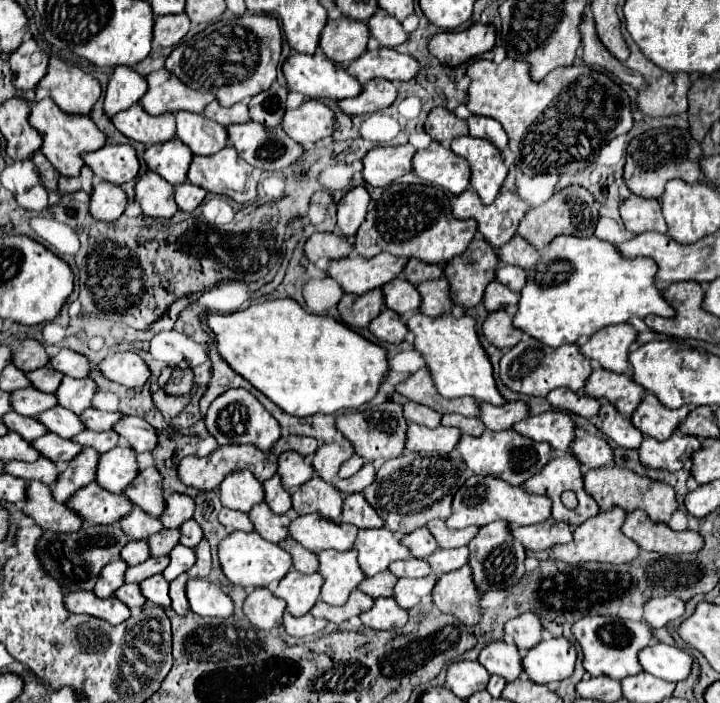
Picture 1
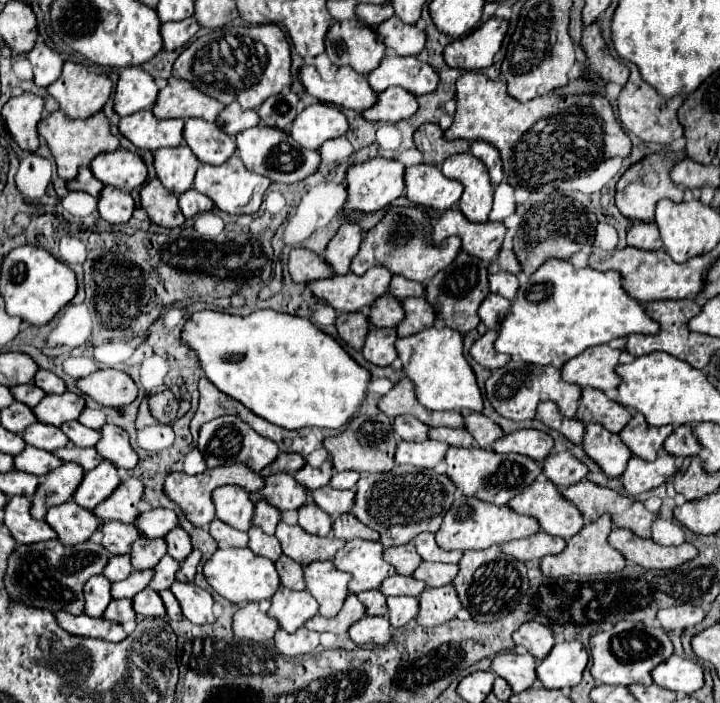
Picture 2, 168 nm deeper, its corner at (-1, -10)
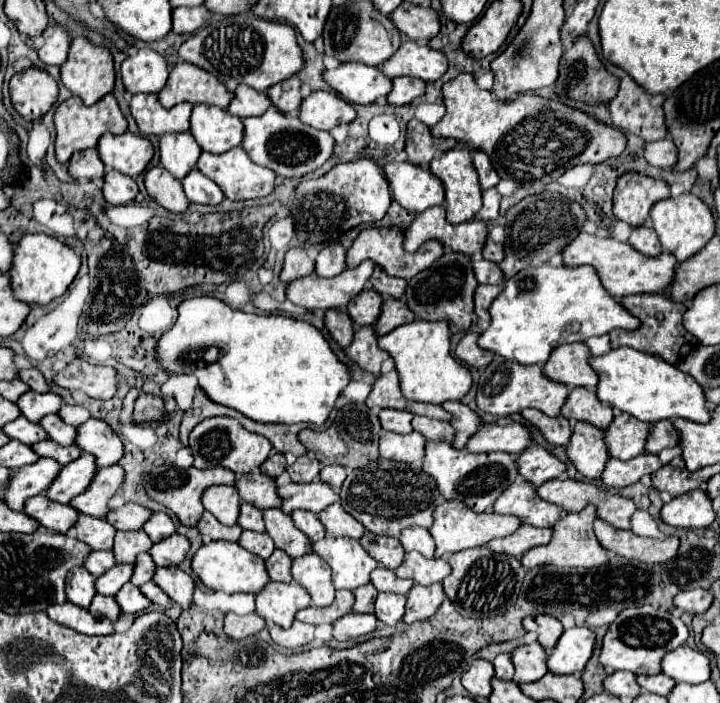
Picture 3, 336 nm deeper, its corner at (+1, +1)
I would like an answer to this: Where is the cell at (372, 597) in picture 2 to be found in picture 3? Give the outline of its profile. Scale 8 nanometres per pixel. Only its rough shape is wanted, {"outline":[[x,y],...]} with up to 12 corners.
{"outline":[[365,584],[355,592],[351,612],[373,612],[375,586]]}

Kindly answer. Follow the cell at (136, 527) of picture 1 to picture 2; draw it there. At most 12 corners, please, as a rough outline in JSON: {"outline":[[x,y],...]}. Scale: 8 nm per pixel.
{"outline":[[121,521],[101,525],[101,543],[111,555],[131,553],[143,537]]}

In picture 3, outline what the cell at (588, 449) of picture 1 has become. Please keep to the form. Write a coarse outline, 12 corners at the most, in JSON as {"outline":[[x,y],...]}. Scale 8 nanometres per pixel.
{"outline":[[537,444],[517,456],[517,472],[535,488],[565,464]]}

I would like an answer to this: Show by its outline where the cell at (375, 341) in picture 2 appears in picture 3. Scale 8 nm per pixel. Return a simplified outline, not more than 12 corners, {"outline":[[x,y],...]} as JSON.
{"outline":[[373,326],[357,328],[343,352],[365,372],[379,374],[389,358],[377,348]]}

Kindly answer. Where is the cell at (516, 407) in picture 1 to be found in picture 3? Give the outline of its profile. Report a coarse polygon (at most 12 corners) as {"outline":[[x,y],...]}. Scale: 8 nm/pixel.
{"outline":[[443,402],[453,416],[451,446],[463,450],[481,420],[461,402]]}

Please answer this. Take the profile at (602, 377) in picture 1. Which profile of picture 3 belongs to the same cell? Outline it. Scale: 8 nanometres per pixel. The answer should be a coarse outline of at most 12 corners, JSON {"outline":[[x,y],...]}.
{"outline":[[573,388],[561,408],[567,420],[581,420],[605,430],[611,408],[595,392]]}

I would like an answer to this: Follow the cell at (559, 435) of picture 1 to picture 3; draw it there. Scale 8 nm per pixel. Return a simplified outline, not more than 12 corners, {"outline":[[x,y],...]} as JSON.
{"outline":[[497,418],[465,450],[519,454],[531,444],[527,426]]}

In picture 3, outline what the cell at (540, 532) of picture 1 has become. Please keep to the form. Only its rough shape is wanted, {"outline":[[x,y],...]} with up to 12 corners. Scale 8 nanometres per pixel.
{"outline":[[519,526],[487,544],[497,554],[519,558],[547,544],[551,528]]}

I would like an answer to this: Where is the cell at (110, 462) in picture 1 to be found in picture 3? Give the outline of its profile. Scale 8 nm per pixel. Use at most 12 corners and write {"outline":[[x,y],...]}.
{"outline":[[95,458],[61,466],[45,496],[67,504],[95,476]]}

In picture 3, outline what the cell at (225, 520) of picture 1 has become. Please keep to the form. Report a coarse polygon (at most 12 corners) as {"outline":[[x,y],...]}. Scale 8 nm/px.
{"outline":[[203,512],[199,534],[205,540],[237,542],[241,528],[223,526]]}

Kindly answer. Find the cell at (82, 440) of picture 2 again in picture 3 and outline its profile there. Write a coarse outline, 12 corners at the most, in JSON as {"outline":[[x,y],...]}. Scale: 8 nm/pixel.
{"outline":[[47,414],[39,424],[49,440],[61,446],[75,442],[75,428],[57,414]]}

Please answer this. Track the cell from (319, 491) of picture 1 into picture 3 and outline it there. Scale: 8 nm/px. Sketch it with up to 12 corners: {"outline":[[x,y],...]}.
{"outline":[[297,510],[293,524],[311,540],[325,536],[325,528],[313,512]]}

